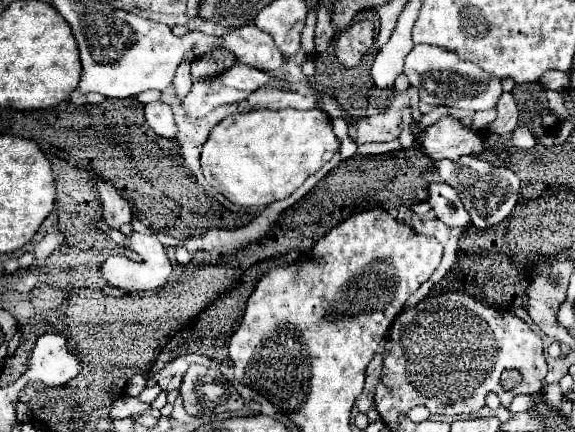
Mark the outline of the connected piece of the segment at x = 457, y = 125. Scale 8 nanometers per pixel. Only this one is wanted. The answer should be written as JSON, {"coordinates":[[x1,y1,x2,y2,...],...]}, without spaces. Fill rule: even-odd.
{"coordinates":[[451,116,441,118,427,130,417,130,417,126,413,126,413,136,433,160,459,160,461,156,481,154,485,150,483,138]]}

